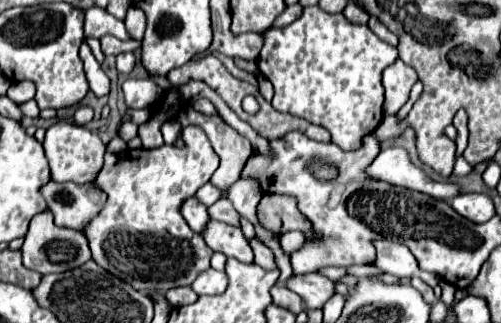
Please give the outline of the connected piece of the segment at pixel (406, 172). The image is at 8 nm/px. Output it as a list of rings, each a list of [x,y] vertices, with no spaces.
[[[387,145],[365,169],[367,177],[375,181],[385,181],[391,185],[401,185],[413,191],[421,191],[435,199],[451,199],[459,193],[459,187],[453,183],[437,183],[427,177],[417,165],[411,163],[409,153],[403,147]]]

